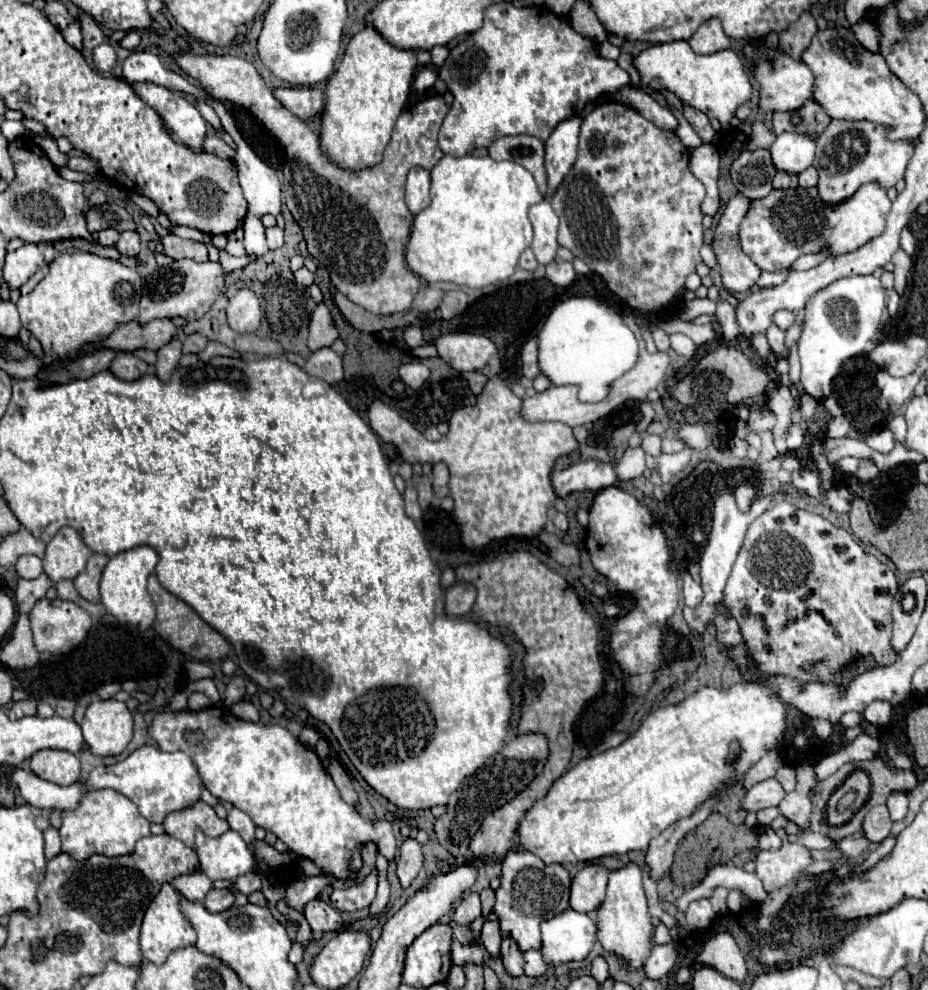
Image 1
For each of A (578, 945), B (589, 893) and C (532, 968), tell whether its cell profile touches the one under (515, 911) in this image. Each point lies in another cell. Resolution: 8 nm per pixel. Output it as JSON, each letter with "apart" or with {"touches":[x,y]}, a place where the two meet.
{"A":{"touches":[547,919]},"B":{"touches":[569,892]},"C":{"touches":[530,949]}}

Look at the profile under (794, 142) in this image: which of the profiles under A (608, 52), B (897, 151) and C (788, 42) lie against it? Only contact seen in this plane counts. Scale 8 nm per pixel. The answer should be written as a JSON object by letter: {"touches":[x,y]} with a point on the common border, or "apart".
{"A":"apart","B":{"touches":[815,150]},"C":"apart"}

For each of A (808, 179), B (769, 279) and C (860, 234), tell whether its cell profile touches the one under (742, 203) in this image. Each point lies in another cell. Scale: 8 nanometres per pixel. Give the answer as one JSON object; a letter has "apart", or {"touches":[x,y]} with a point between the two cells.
{"A":"apart","B":{"touches":[756,279]},"C":{"touches":[739,240]}}

